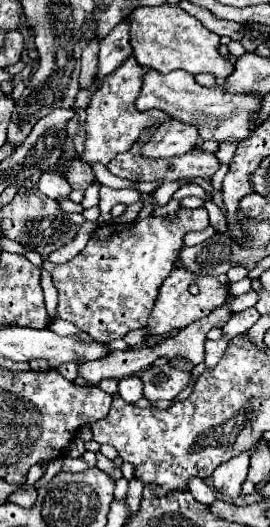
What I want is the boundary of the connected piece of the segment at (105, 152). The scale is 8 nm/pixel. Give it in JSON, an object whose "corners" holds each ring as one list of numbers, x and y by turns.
{"corners":[[131,56,115,70,115,74,107,76,107,80,103,82,103,88,99,88,95,92,95,96,91,98,91,104,85,110,87,112,87,120,85,120,87,136,85,136,85,150,79,156,85,164,107,166,117,154,127,152,131,148,131,144,139,138,141,130,147,124,161,124,161,122,169,120,169,116,165,112,159,112,159,110,139,112,135,108,135,96,139,96,141,80,143,80,143,68,139,64,135,64,135,58]]}

